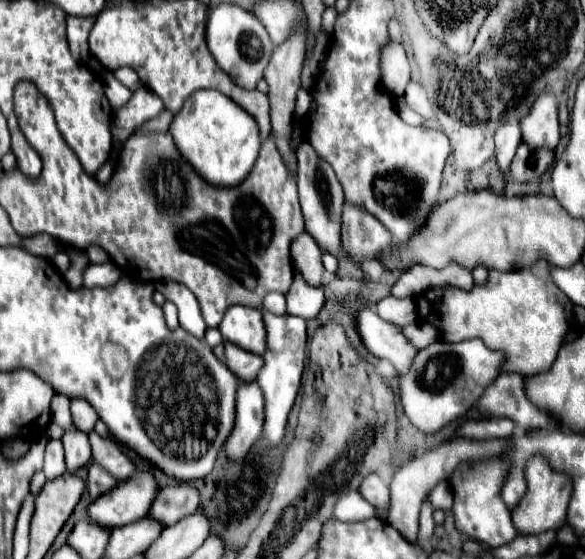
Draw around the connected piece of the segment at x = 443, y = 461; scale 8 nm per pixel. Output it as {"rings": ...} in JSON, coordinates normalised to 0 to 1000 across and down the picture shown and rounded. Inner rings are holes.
{"rings":[[[771,785],[754,792],[747,803],[716,810],[706,825],[699,825],[696,832],[689,832],[668,860],[668,918],[665,918],[665,939],[675,943],[685,961],[699,971],[713,968],[713,928],[716,928],[716,907],[723,900],[723,889],[730,886],[730,878],[737,878],[750,860],[768,857],[771,843],[795,825],[812,825],[812,821],[832,821],[832,818],[856,818],[860,810],[867,810],[867,785],[853,789],[805,789],[805,785]]]}

